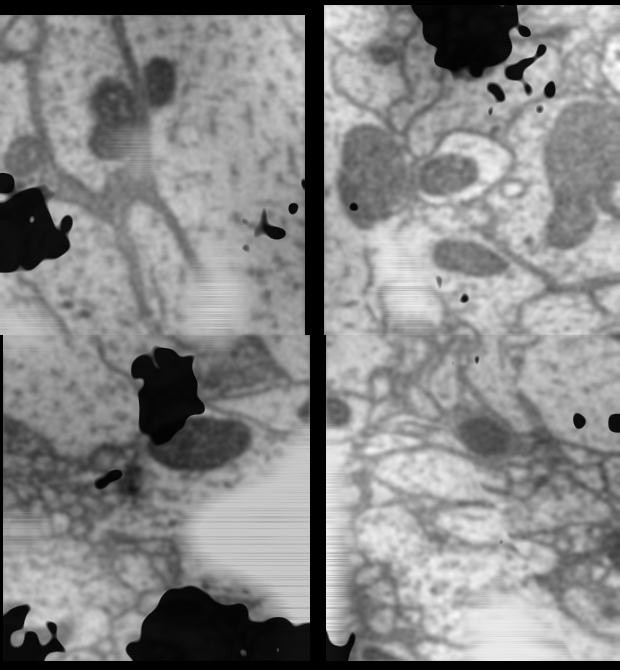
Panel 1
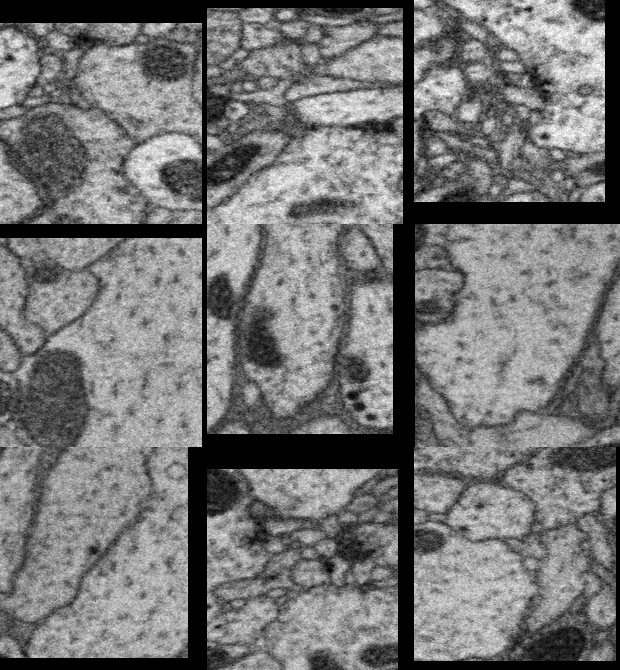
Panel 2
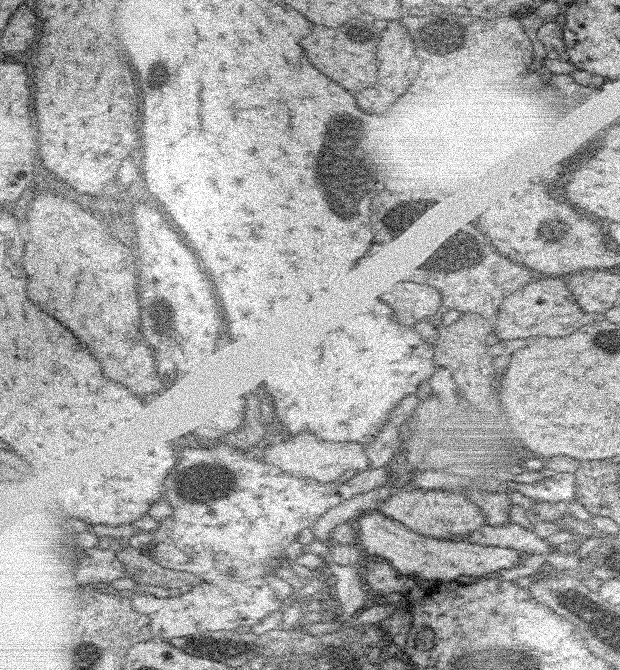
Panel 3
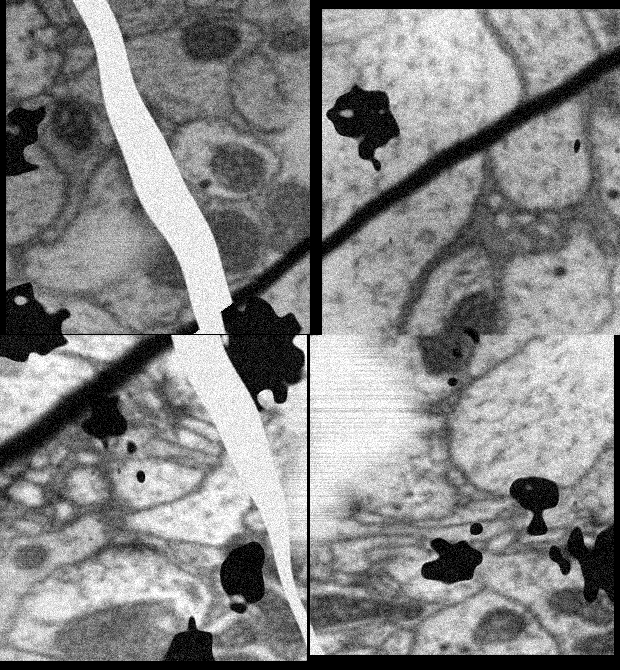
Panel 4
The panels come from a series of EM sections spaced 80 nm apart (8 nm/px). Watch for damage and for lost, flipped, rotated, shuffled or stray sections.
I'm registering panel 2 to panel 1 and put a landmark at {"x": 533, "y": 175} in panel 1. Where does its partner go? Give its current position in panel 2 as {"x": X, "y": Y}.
{"x": 101, "y": 179}

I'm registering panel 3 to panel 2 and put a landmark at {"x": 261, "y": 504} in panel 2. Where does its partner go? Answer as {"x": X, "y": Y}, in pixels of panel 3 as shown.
{"x": 145, "y": 496}

